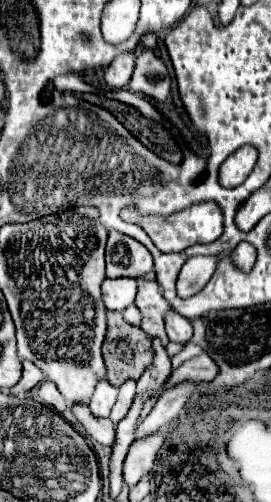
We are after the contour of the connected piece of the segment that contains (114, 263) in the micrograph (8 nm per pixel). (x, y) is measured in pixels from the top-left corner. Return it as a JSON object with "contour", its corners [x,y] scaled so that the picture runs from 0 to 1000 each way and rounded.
{"contour":[[[424,458],[402,462],[387,518],[402,554],[439,554],[439,550],[520,554],[528,546],[565,538],[565,514],[550,498],[520,482],[461,466],[439,466]]]}

